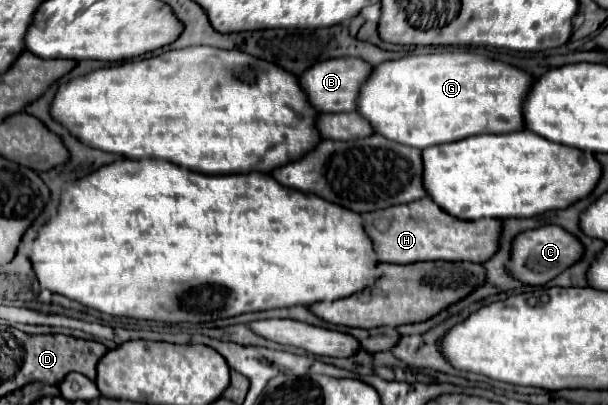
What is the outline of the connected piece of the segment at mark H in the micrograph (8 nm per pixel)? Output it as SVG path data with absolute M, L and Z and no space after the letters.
M421 198L409 204L391 206L387 210L375 210L361 214L363 228L369 234L377 262L411 264L423 260L447 260L447 262L485 262L489 260L499 242L501 220L457 220L443 214L429 198Z

